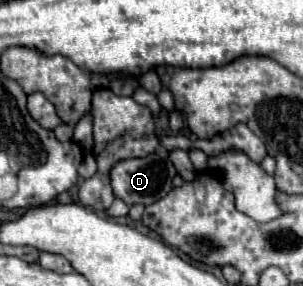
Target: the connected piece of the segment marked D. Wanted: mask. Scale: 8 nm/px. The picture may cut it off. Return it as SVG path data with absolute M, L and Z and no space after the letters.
M153 152L147 154L143 158L129 158L129 160L119 160L109 176L111 176L111 186L117 198L121 198L123 202L127 202L129 206L133 204L155 204L159 198L165 198L171 190L171 182L175 176L175 166L169 160L169 156L165 156L163 152Z

